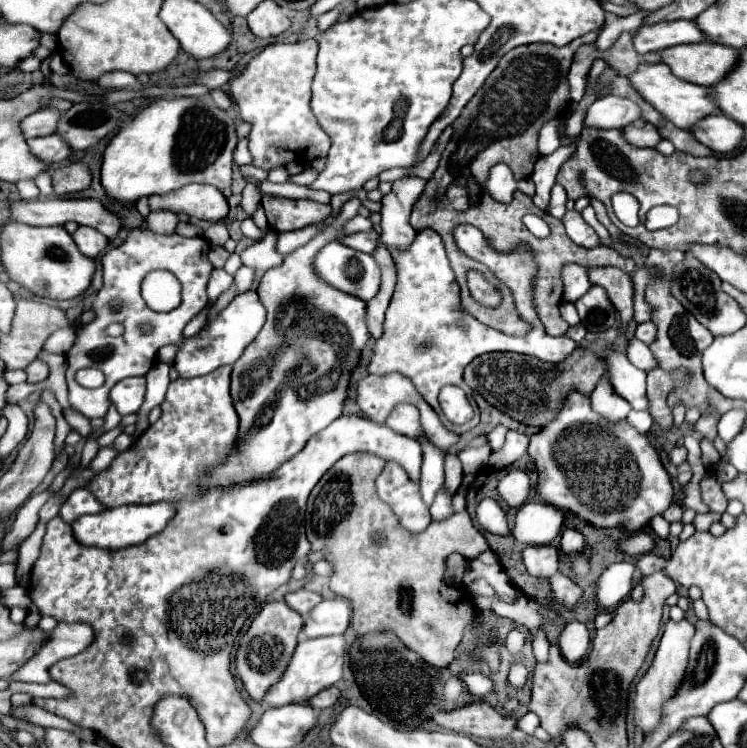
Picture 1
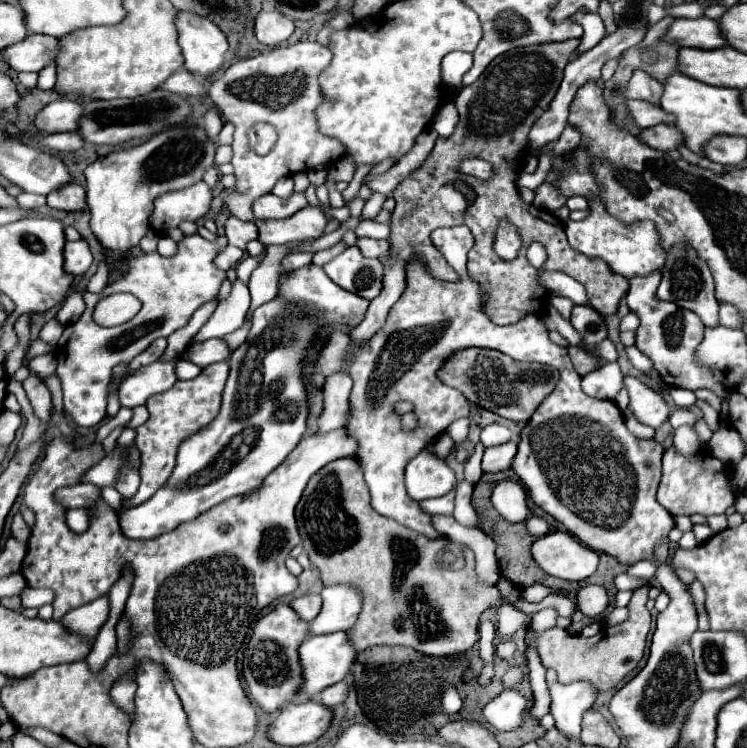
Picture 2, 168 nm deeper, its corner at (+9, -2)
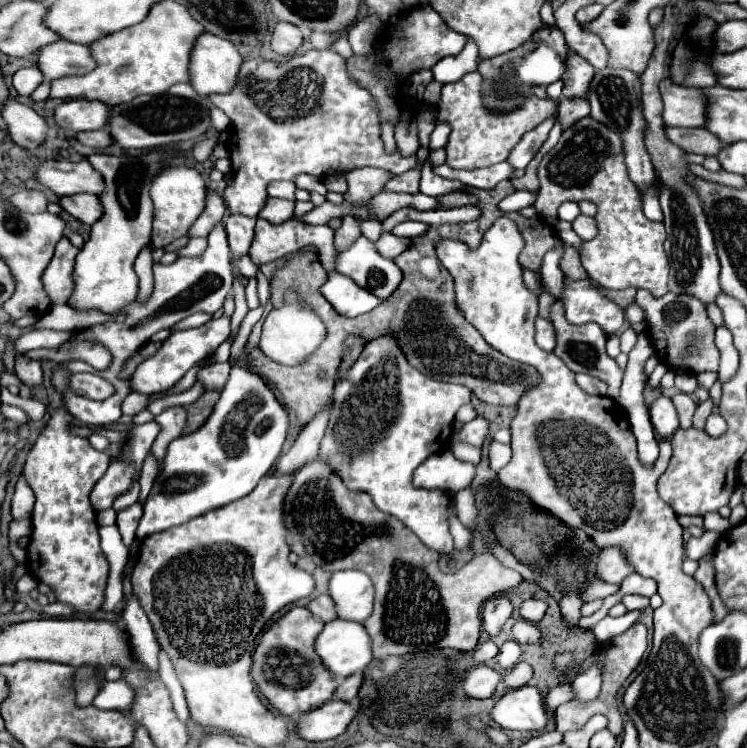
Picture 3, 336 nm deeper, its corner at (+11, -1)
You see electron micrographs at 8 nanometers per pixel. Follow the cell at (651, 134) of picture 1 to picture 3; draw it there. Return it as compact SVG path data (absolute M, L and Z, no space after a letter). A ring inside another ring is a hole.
M668 128L666 132L674 144L692 154L716 156L724 148L720 138L716 138L706 128Z

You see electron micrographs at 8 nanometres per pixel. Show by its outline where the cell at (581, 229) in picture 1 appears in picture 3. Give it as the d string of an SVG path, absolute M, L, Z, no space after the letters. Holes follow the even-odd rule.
M590 116L566 128L558 144L542 158L536 210L540 216L552 216L562 202L580 202L580 197L598 206L598 236L582 246L582 266L588 276L608 290L646 288L654 296L664 296L670 270L664 252L664 224L648 220L642 212L640 192L628 178L622 138Z

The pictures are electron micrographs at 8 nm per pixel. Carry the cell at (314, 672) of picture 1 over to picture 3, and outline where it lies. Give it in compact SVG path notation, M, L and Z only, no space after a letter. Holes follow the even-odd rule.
M332 620L316 640L316 652L336 678L362 672L372 662L372 640L360 622Z

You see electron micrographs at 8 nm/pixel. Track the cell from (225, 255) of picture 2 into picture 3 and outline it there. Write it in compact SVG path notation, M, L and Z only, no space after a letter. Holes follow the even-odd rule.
M242 256L240 262L238 262L238 268L242 272L242 276L246 278L256 278L256 272L258 272L258 266L248 258L248 256Z

